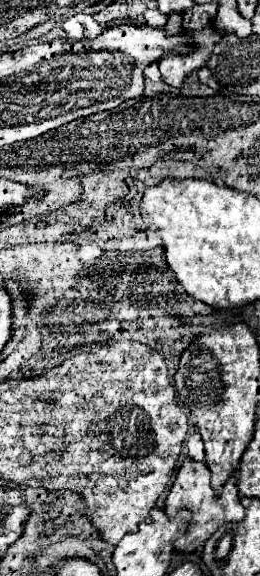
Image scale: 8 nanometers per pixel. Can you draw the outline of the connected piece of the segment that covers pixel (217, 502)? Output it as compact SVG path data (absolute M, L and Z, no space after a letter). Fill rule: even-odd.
M184 461L184 465L180 467L178 475L176 475L176 481L166 497L166 507L164 507L164 513L172 519L176 517L176 513L180 509L188 509L192 513L192 519L188 523L188 531L178 537L174 541L174 549L178 553L192 553L196 551L200 545L204 545L206 539L210 539L210 535L216 533L216 529L220 525L224 525L226 521L234 523L234 521L242 521L244 517L244 507L240 505L240 497L238 497L238 489L236 489L236 475L232 475L228 479L228 483L224 485L224 491L220 497L214 495L214 489L210 487L210 471L204 463L196 463L196 461Z

